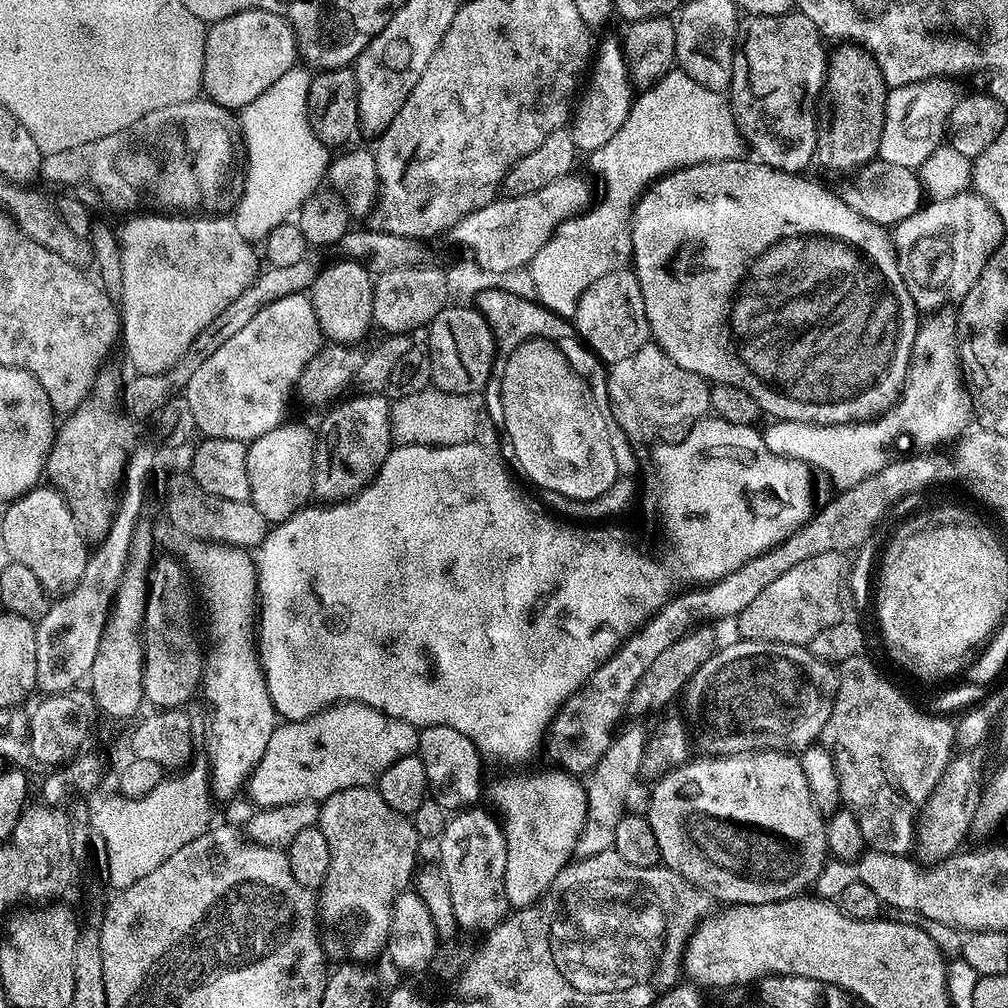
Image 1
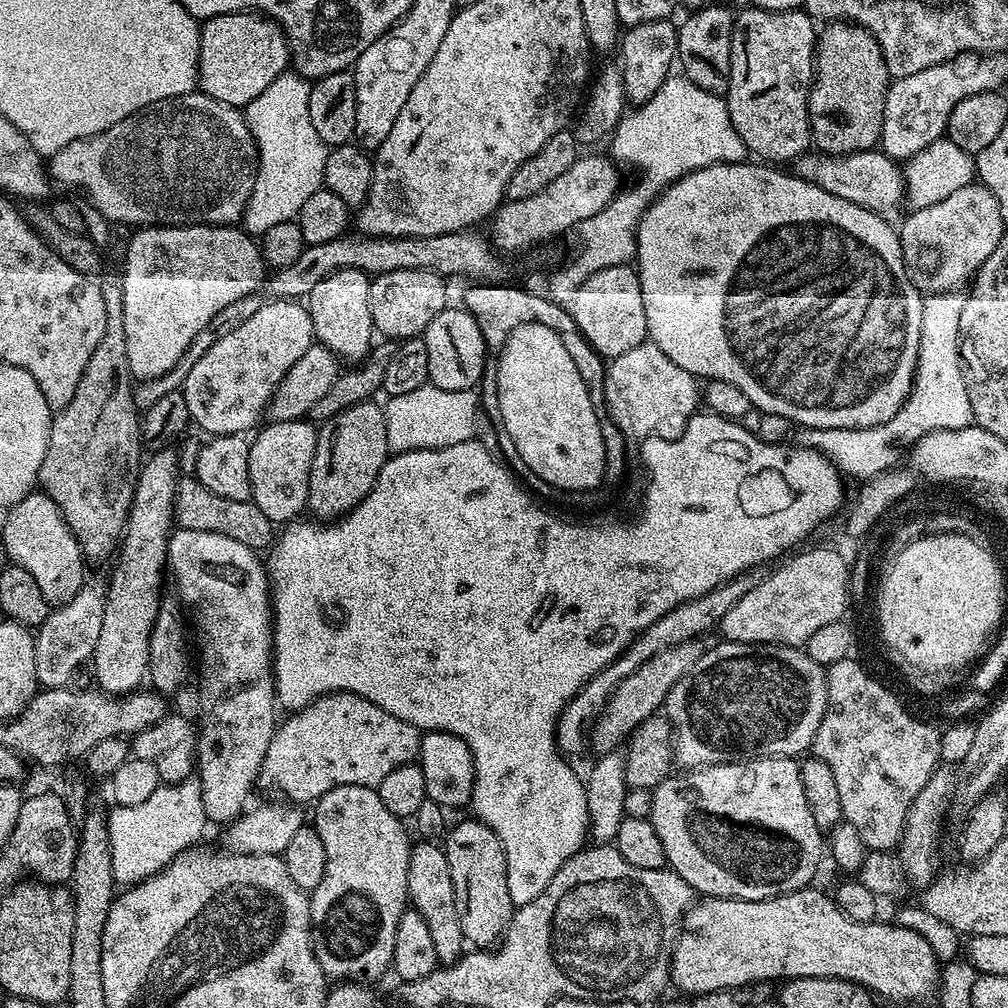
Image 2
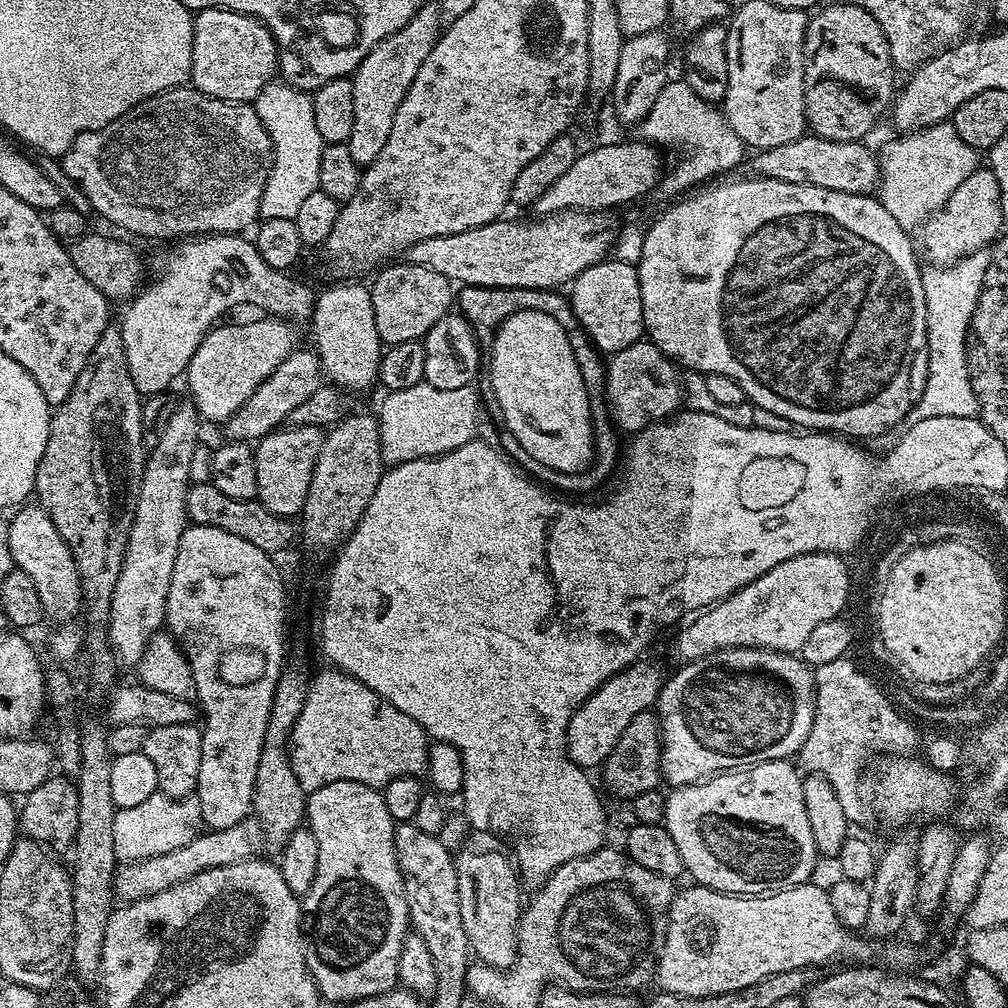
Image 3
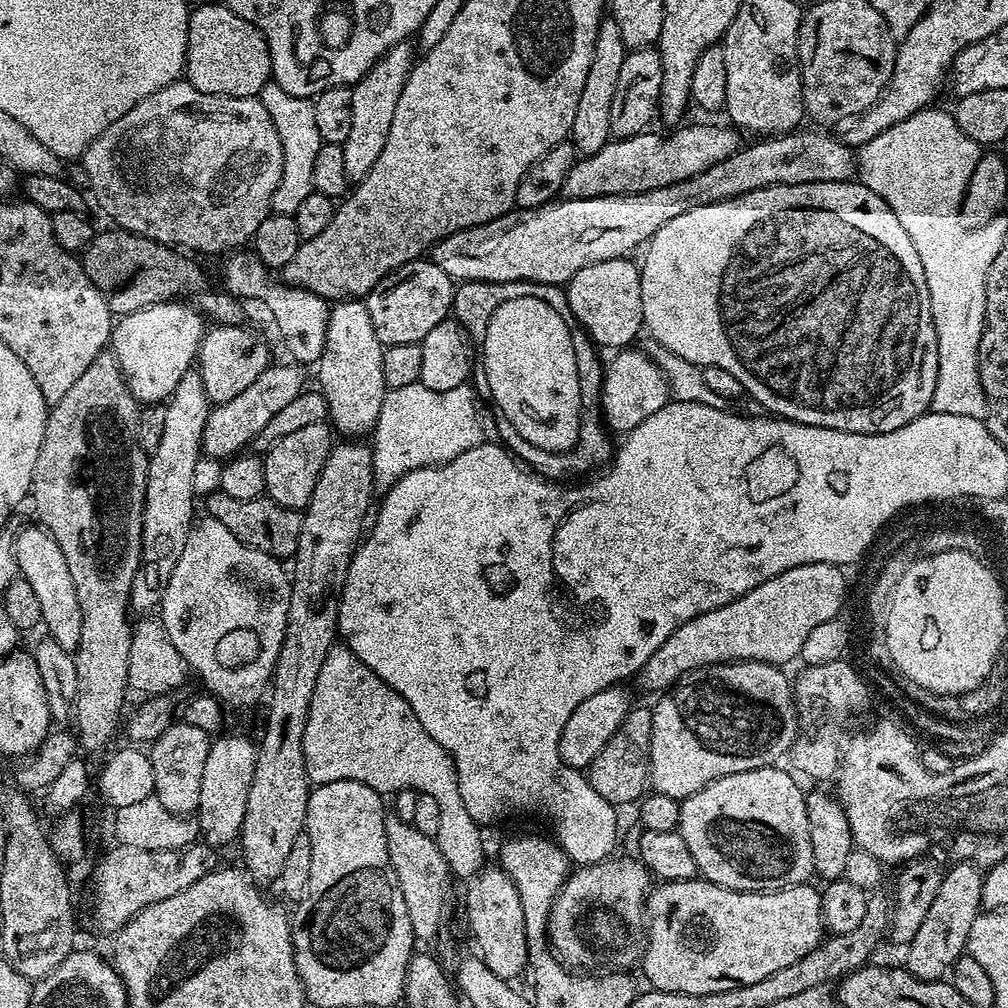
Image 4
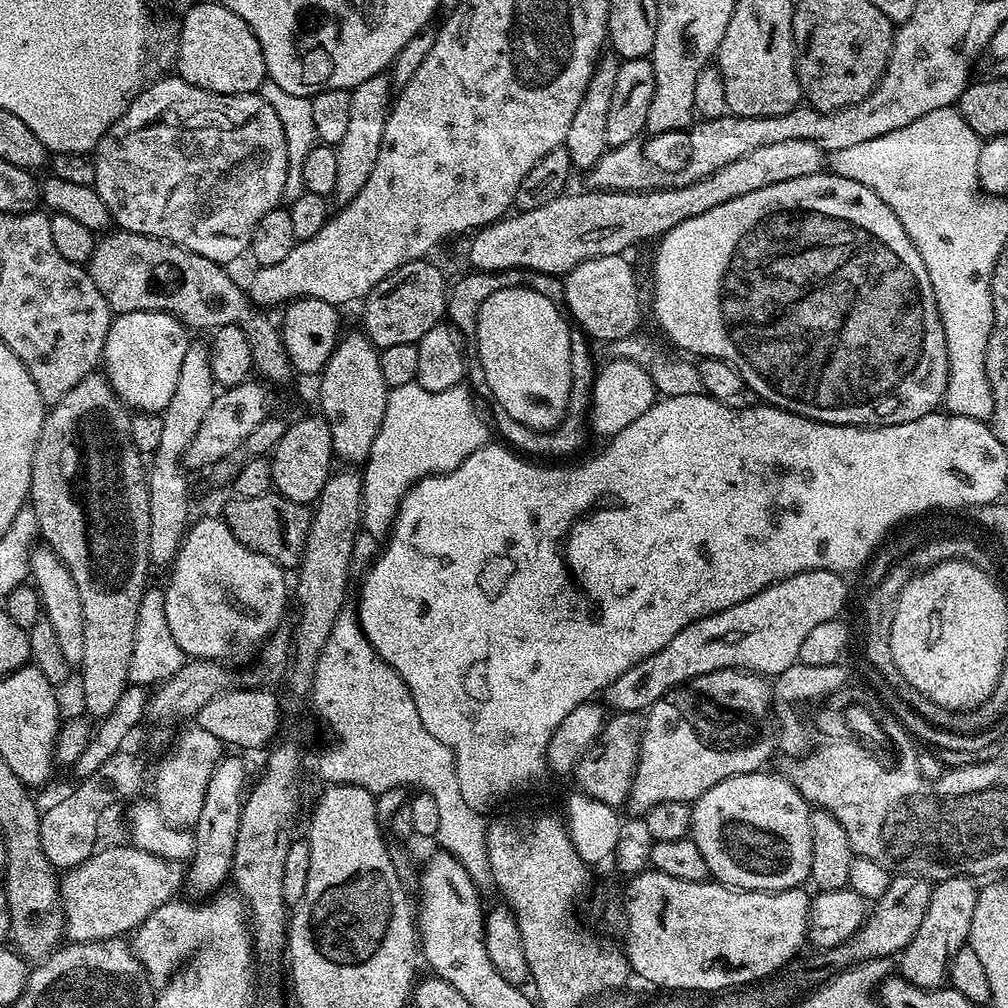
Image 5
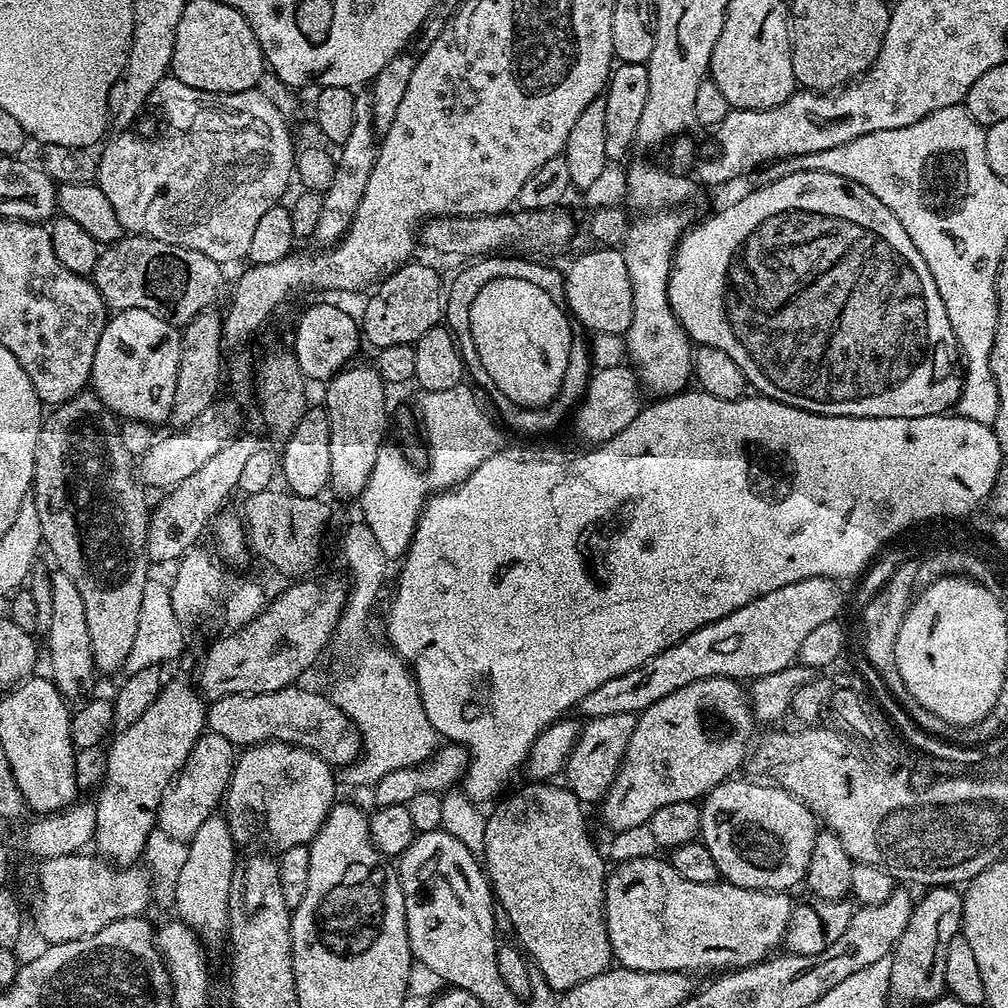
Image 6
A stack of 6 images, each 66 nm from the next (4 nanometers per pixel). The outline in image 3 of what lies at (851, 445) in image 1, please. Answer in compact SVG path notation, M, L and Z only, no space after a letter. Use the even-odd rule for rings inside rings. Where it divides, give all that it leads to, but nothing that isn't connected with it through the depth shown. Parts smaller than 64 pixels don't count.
M981 250L973 252L971 256L965 256L962 260L955 261L951 266L944 266L936 270L940 272L925 271L923 273L924 293L926 294L926 326L928 327L928 377L924 393L921 394L916 407L910 413L913 421L928 418L970 418L976 416L980 411L980 403L972 385L970 371L970 329L972 315L984 285L988 257L989 253Z

